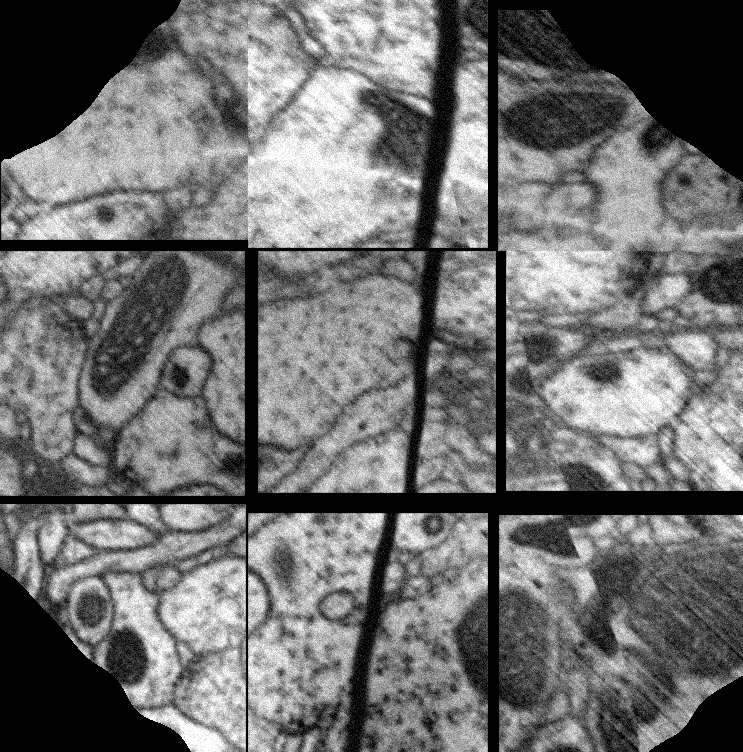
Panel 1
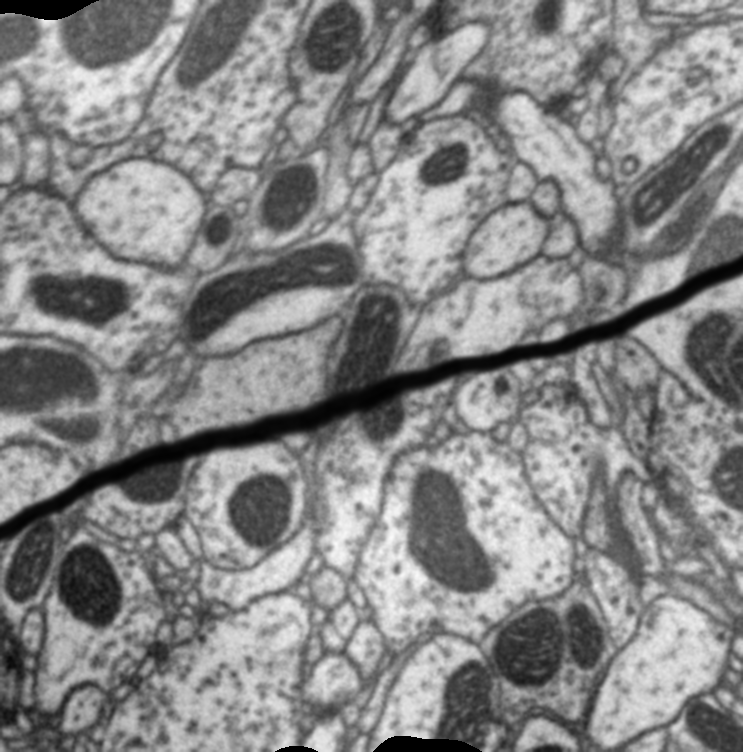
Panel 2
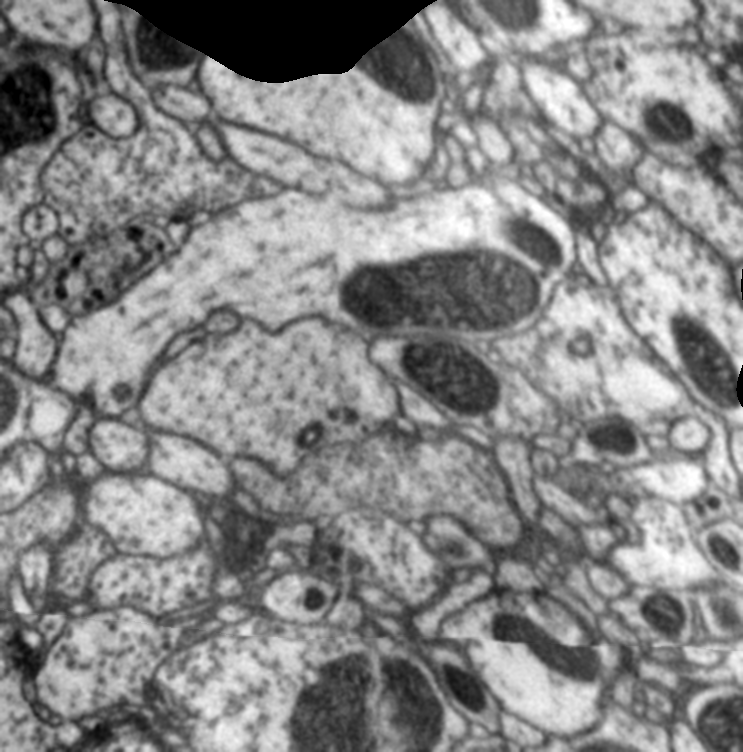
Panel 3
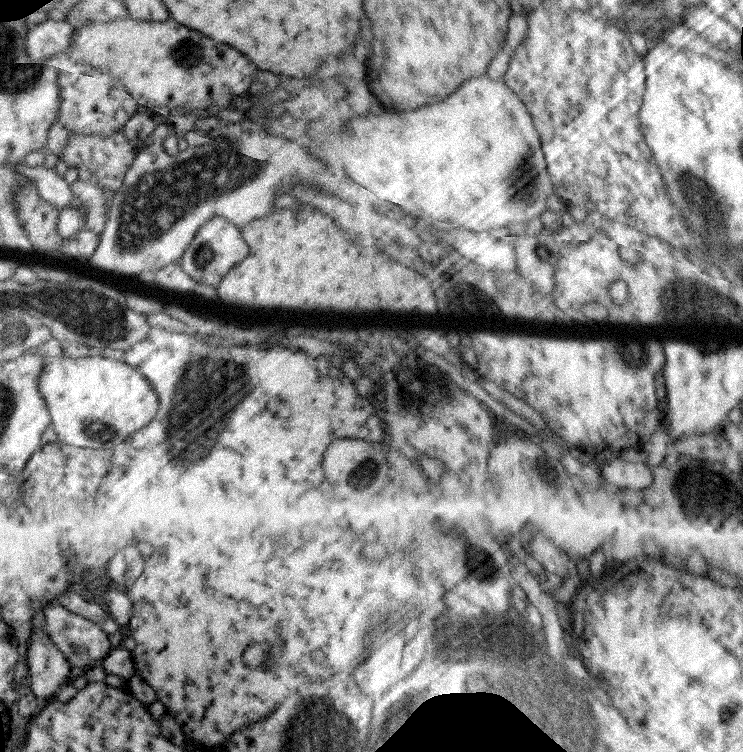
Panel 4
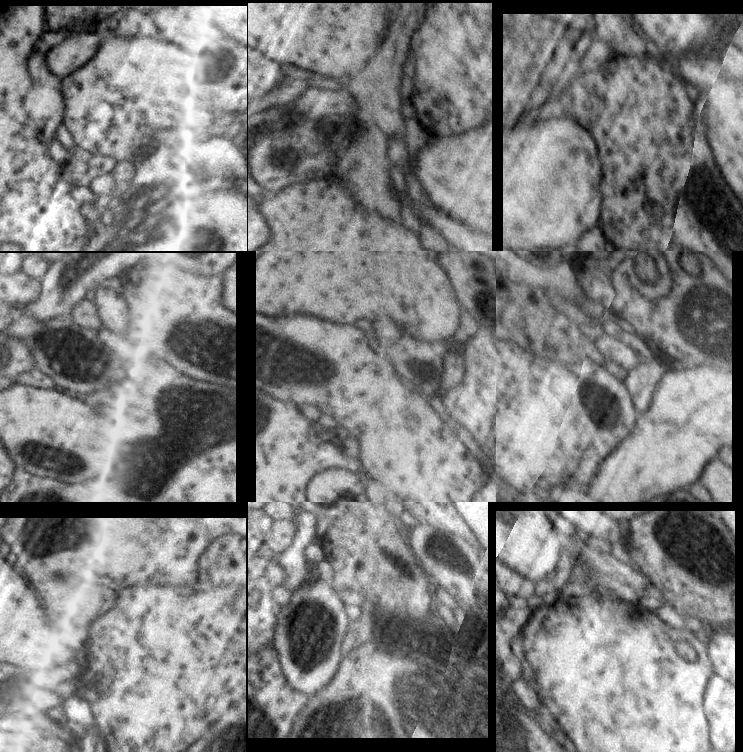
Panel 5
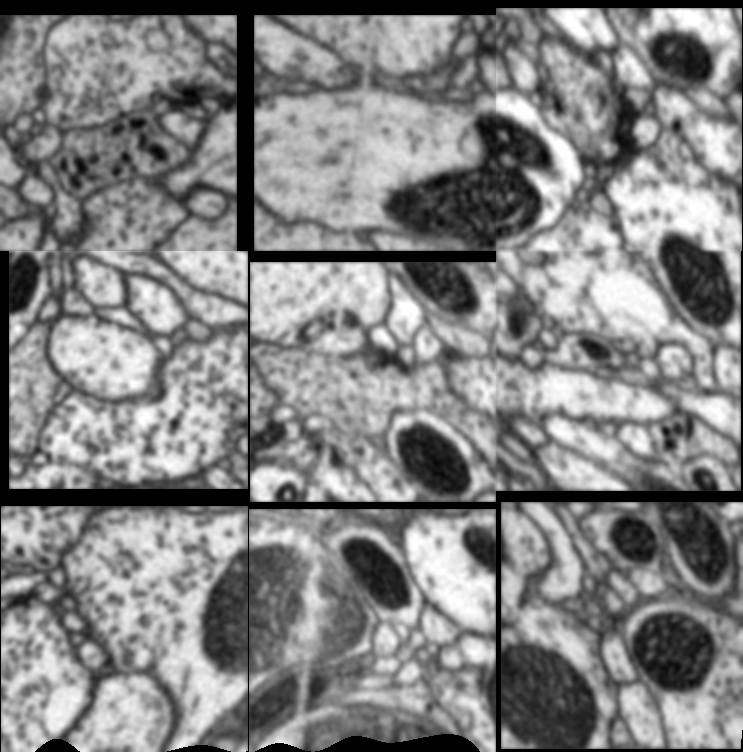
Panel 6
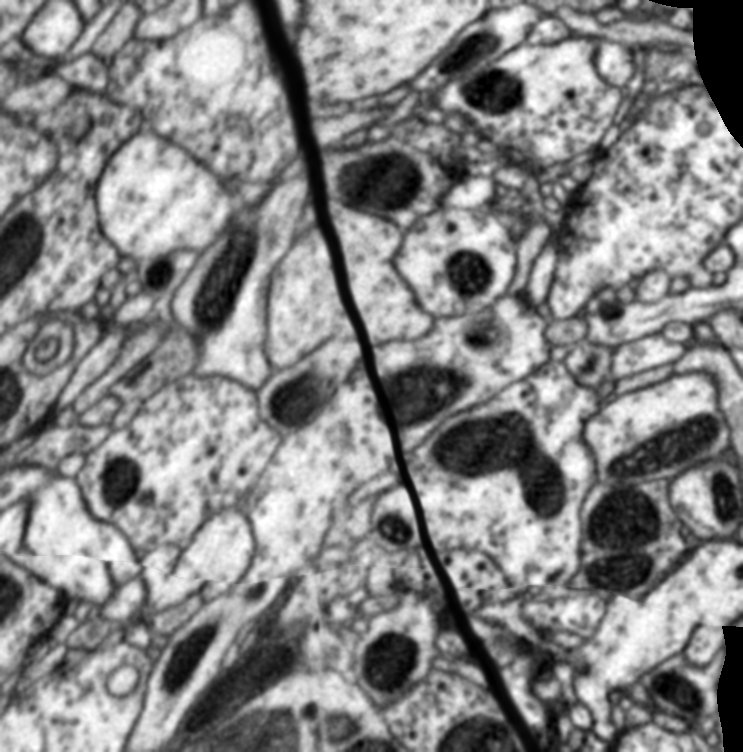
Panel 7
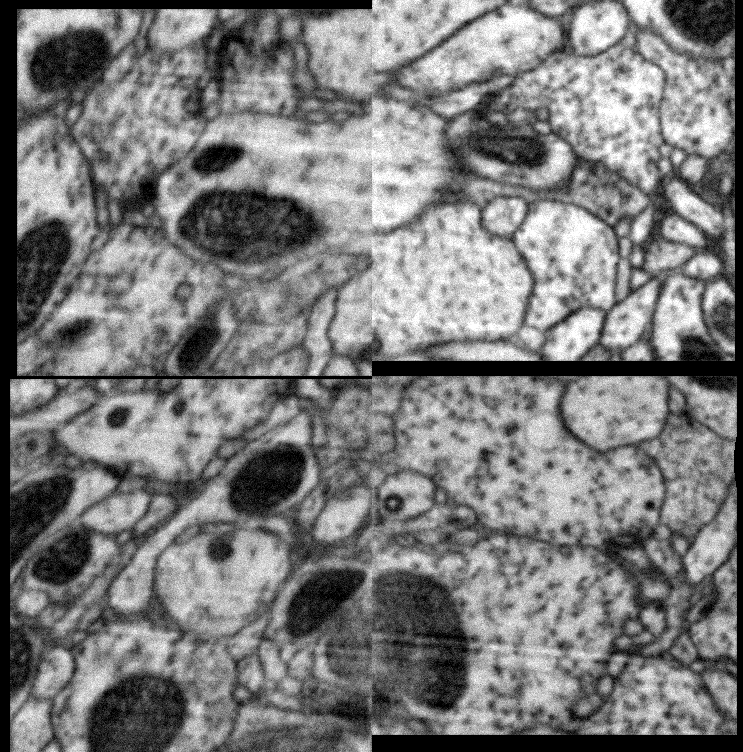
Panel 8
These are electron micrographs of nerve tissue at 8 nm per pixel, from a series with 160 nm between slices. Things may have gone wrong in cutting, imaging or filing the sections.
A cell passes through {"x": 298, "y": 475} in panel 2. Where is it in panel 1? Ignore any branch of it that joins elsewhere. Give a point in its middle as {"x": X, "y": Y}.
{"x": 188, "y": 367}

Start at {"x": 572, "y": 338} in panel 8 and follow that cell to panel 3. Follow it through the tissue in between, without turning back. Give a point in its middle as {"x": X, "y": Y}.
{"x": 182, "y": 462}

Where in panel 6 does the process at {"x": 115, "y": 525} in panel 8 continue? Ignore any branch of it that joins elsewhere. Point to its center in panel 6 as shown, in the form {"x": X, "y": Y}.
{"x": 570, "y": 472}

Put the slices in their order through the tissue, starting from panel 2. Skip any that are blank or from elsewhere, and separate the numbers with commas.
2, 7, 5, 4, 1, 8, 6, 3

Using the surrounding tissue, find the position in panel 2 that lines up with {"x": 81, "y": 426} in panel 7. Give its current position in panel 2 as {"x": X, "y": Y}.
{"x": 371, "y": 125}

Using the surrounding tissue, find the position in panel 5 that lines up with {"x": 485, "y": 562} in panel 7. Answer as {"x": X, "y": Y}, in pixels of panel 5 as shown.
{"x": 206, "y": 544}

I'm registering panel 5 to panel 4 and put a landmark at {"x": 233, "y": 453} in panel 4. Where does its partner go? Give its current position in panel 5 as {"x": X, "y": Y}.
{"x": 202, "y": 483}

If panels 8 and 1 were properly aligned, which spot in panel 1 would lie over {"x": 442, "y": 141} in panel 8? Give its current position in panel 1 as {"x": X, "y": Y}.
{"x": 190, "y": 272}

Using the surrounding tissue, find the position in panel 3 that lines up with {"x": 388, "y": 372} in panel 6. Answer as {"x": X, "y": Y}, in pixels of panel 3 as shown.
{"x": 398, "y": 463}

